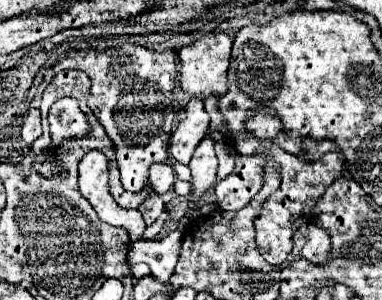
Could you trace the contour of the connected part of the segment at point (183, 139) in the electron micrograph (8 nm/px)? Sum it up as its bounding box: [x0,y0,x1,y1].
[170,97,210,163]

